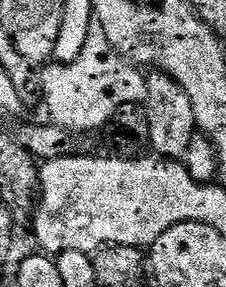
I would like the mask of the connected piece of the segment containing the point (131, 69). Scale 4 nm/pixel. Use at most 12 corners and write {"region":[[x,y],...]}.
{"region":[[99,21],[71,64],[42,69],[50,116],[67,132],[109,126],[147,96],[142,71]]}

